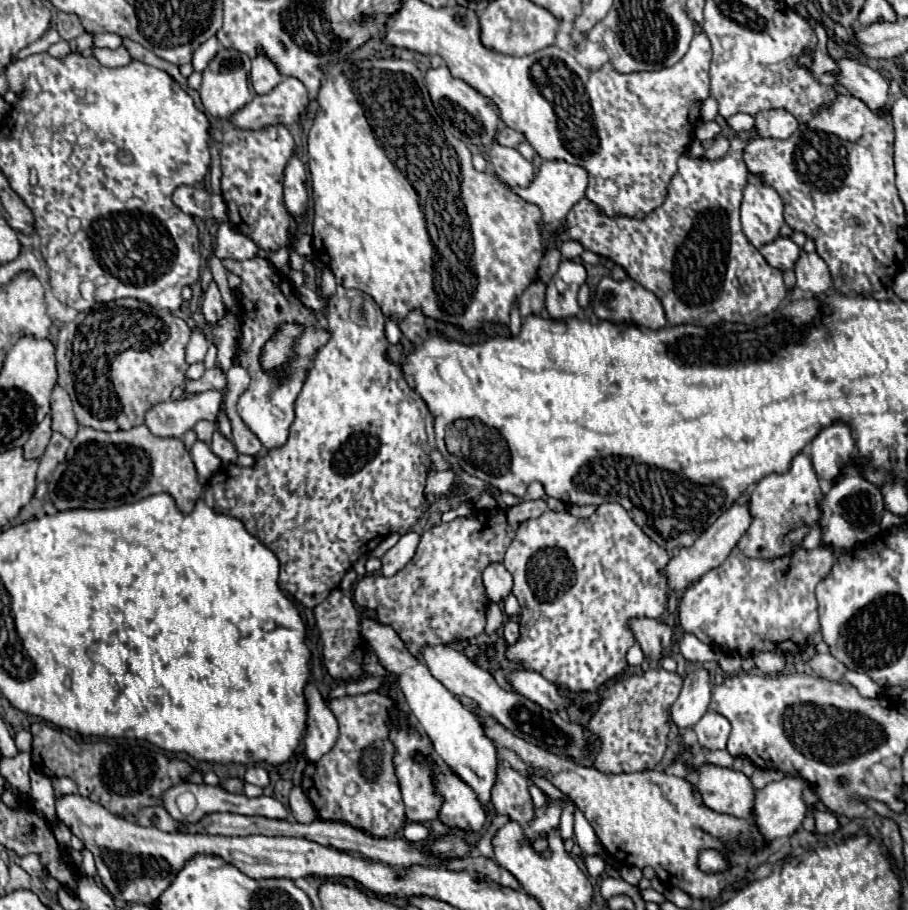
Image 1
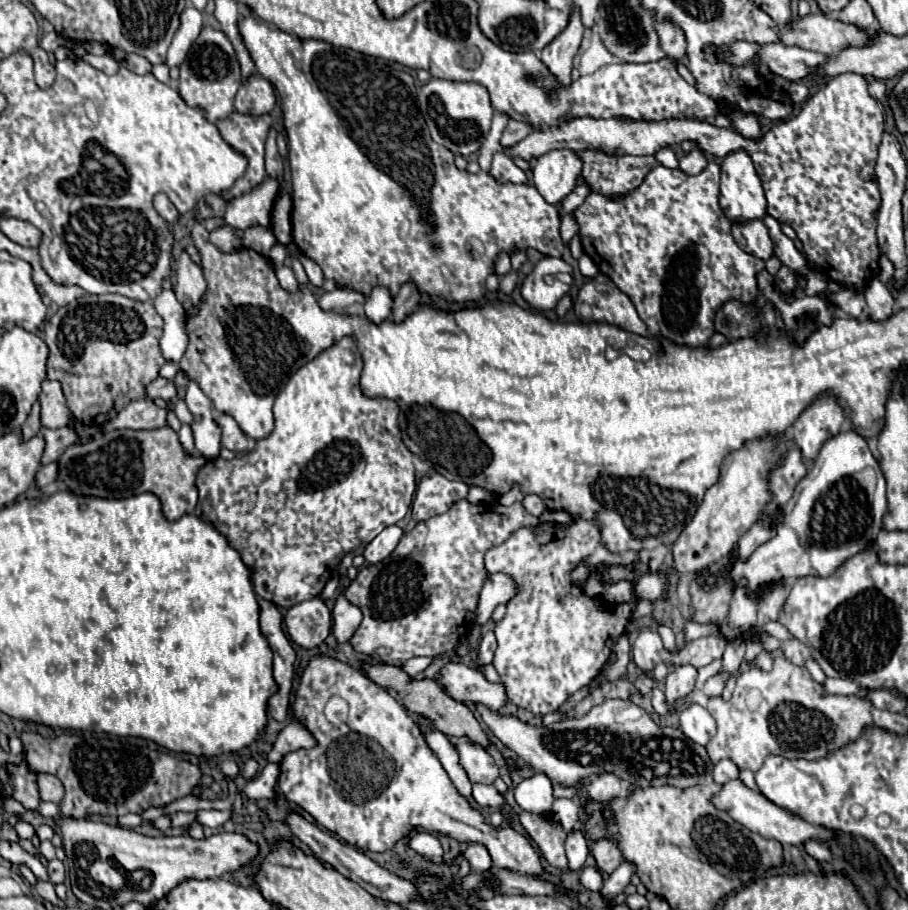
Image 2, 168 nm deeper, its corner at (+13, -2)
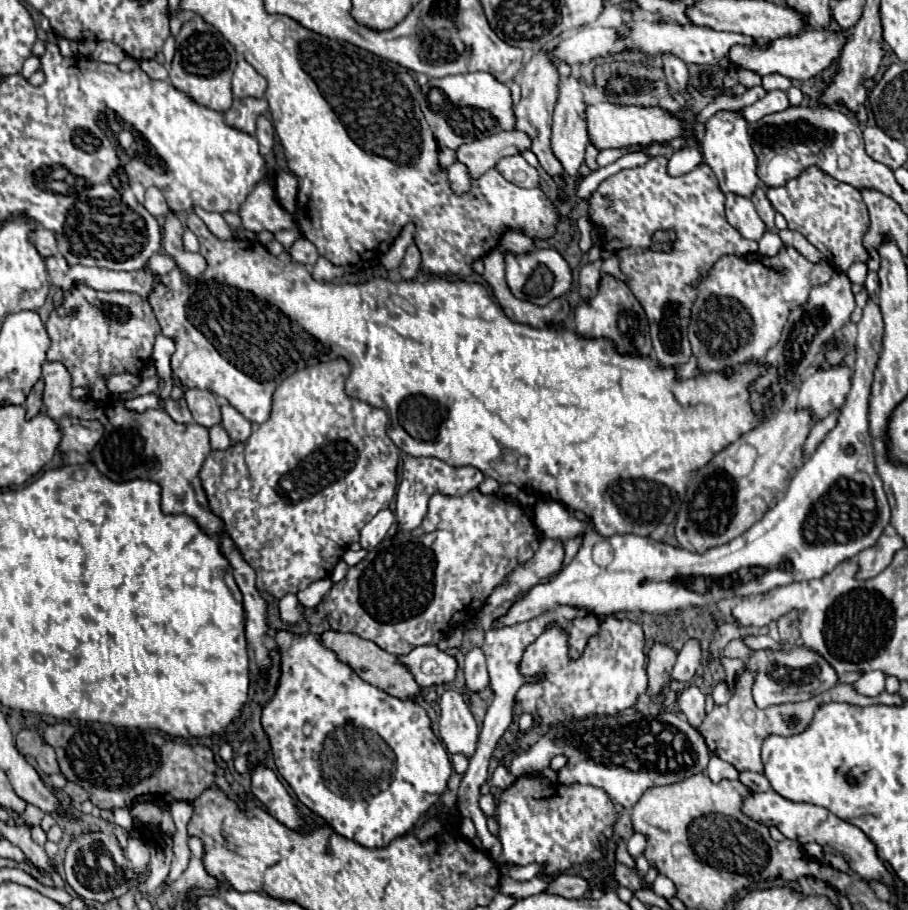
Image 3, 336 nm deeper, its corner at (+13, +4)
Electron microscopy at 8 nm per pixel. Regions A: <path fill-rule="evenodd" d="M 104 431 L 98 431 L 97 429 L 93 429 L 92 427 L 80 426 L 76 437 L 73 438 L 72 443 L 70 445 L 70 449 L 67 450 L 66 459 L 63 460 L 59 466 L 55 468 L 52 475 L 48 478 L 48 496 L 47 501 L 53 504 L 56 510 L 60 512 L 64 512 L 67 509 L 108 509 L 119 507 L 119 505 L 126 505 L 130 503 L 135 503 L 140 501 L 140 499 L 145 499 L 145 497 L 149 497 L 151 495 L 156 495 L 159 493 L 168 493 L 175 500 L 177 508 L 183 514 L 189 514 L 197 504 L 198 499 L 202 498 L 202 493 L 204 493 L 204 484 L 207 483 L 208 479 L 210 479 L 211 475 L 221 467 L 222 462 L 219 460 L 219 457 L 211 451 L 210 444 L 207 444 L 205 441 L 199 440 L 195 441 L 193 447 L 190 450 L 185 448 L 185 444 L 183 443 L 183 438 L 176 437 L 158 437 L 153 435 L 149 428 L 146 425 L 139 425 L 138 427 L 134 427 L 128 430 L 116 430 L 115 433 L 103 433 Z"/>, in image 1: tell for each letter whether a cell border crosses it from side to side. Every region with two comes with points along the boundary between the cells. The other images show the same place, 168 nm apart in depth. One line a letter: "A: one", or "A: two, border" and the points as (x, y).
A: two, border (190, 450), (189, 454), (197, 478), (203, 484)

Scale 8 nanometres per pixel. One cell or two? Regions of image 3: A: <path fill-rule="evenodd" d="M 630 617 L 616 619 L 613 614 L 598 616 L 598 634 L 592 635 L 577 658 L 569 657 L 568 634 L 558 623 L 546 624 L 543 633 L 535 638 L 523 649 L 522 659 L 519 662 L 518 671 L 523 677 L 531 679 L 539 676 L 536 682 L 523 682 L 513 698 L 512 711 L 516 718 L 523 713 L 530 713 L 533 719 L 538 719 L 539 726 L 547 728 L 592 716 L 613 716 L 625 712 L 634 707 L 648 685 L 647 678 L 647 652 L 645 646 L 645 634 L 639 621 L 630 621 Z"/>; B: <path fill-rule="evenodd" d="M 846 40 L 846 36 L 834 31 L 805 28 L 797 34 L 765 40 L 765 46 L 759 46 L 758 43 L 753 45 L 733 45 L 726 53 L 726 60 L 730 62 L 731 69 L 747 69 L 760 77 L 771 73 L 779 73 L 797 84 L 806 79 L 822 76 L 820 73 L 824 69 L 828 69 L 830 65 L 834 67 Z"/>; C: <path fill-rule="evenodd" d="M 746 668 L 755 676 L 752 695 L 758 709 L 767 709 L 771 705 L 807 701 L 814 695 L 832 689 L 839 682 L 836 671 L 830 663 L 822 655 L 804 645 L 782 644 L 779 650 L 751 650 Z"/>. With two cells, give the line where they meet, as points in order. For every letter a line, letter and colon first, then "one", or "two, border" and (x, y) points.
A: one
B: one
C: one

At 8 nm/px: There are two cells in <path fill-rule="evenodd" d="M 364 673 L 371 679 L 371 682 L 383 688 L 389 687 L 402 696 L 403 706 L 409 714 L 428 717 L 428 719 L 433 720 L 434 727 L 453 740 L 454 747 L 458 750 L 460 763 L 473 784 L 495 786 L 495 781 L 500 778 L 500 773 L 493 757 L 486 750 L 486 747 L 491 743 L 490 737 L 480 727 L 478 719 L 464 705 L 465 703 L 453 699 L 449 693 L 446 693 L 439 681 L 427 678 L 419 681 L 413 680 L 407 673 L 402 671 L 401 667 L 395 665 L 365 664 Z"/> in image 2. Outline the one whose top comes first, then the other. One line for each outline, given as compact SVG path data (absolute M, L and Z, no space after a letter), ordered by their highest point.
M365 664L364 673L367 674L371 682L374 682L380 687L389 687L395 690L403 698L403 706L407 709L409 714L414 716L425 716L428 719L433 720L434 727L439 731L448 735L451 740L460 739L462 737L468 738L471 743L480 745L480 747L488 747L491 740L486 734L486 731L480 727L478 719L474 716L474 713L464 705L462 701L456 701L449 693L446 693L443 685L435 679L422 679L413 680L410 676L402 671L401 667L390 664Z
M466 737L453 740L457 748L460 763L464 767L472 783L495 786L495 781L500 778L499 769L493 757L484 747L471 743Z

